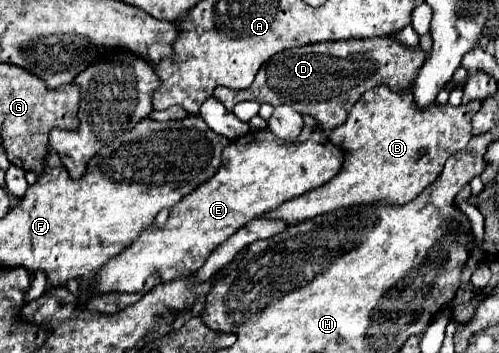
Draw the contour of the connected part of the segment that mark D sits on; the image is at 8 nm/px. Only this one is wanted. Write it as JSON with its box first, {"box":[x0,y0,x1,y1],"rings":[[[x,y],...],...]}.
{"box":[212,36,426,134],"rings":[[[390,36],[372,40],[336,40],[308,44],[304,48],[290,48],[288,52],[272,56],[272,60],[260,68],[250,88],[216,88],[212,96],[216,96],[228,110],[232,110],[242,100],[256,100],[260,104],[266,102],[274,108],[288,104],[302,116],[316,118],[318,128],[328,134],[332,128],[340,126],[346,120],[350,108],[366,90],[384,84],[394,92],[404,92],[416,80],[424,60],[426,52],[420,46],[408,48]]]}

